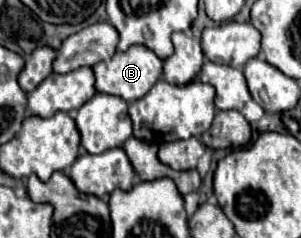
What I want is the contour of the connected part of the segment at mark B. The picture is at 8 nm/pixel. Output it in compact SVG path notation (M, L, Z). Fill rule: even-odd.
M131 46L127 52L117 52L109 62L99 62L93 66L95 72L95 88L103 94L113 94L119 98L125 98L127 102L143 98L153 84L163 76L163 62L145 46Z

